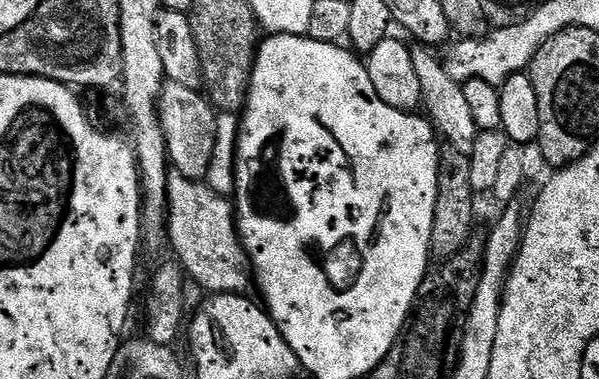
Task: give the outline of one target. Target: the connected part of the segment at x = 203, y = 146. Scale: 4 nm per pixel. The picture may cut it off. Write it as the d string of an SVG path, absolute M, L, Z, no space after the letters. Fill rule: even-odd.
M172 82L166 83L161 89L159 107L172 167L188 180L204 181L208 177L209 163L215 154L218 113L198 89L184 88L182 84Z

